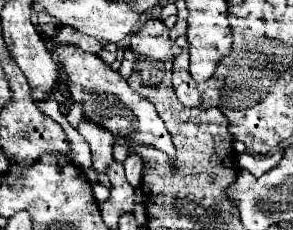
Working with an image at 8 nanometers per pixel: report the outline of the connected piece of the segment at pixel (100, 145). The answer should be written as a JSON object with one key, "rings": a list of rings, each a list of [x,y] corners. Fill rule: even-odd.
{"rings":[[[83,118],[77,126],[79,134],[89,142],[93,154],[93,168],[103,172],[113,160],[113,134],[99,124],[93,124],[89,118]]]}

